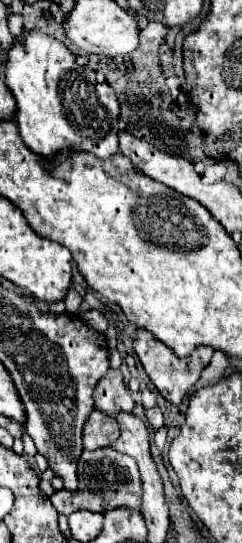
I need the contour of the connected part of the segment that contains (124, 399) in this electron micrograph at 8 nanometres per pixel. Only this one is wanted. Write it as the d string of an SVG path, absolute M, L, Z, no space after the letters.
M110 368L104 378L100 378L94 390L94 408L110 416L116 416L120 412L132 412L134 400L122 380L120 370Z

